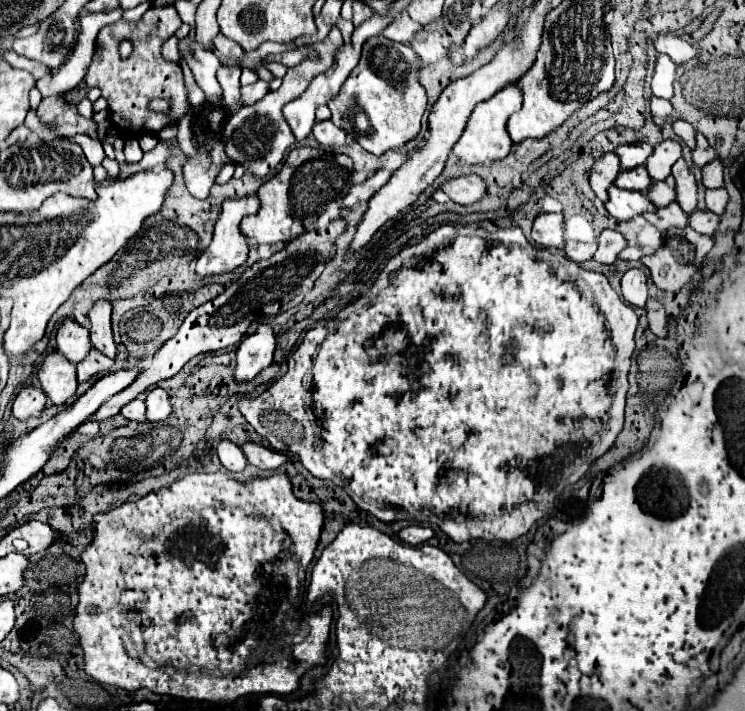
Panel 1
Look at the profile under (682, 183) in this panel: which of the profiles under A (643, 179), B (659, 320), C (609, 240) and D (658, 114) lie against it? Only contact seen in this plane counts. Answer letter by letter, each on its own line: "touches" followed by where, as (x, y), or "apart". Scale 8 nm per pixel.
A: apart
B: apart
C: apart
D: apart

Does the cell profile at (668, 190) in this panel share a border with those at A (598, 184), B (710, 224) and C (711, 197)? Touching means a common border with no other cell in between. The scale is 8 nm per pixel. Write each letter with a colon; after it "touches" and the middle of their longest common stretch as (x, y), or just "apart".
A: apart
B: apart
C: apart

